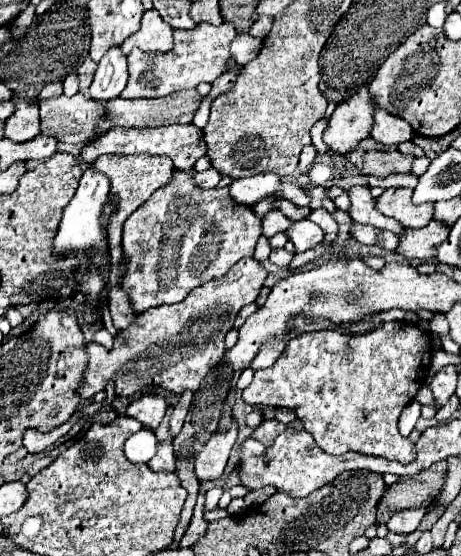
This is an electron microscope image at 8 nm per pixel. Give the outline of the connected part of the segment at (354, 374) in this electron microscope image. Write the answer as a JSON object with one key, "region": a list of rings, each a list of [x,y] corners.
{"region":[[[390,321],[390,323],[380,323],[376,325],[372,331],[366,331],[366,333],[360,333],[360,335],[350,335],[350,333],[342,333],[342,331],[314,331],[314,333],[306,333],[306,335],[300,335],[292,341],[288,341],[284,353],[278,357],[278,361],[268,367],[268,369],[258,369],[254,373],[254,379],[252,383],[242,391],[242,399],[246,403],[252,403],[252,405],[270,405],[270,407],[286,407],[286,409],[292,409],[296,413],[296,417],[304,423],[306,431],[314,437],[316,445],[328,453],[328,455],[344,455],[348,451],[354,451],[354,453],[362,453],[362,455],[374,455],[374,457],[384,457],[388,461],[400,461],[400,463],[410,463],[416,459],[416,449],[414,449],[414,443],[404,439],[400,433],[398,433],[398,417],[402,413],[402,409],[414,401],[418,389],[424,385],[426,381],[426,375],[428,375],[428,367],[430,367],[430,357],[432,357],[432,337],[430,333],[424,333],[416,323],[410,323],[410,321]]]}

